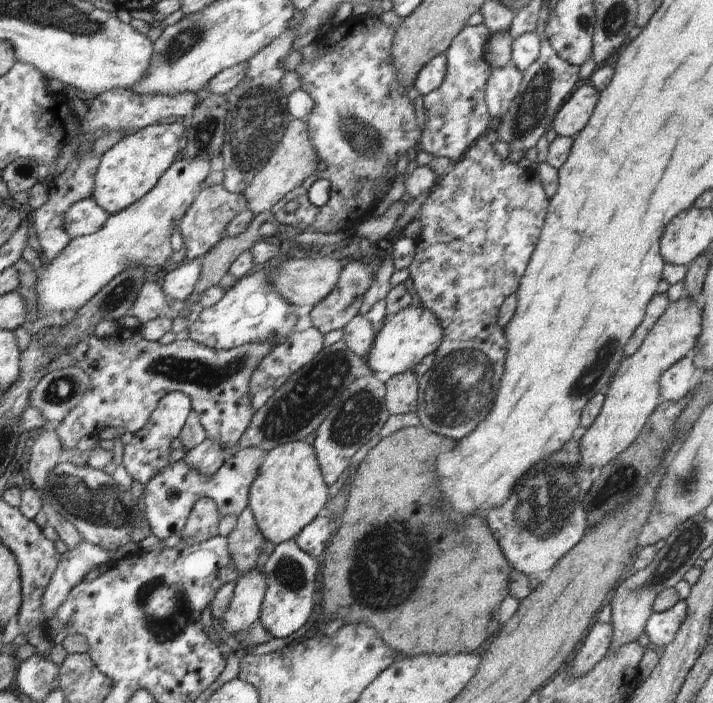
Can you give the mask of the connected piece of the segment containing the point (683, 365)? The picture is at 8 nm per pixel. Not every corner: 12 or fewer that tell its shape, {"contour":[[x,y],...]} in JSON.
{"contour":[[684,357],[660,379],[660,398],[678,402],[691,391],[696,366]]}

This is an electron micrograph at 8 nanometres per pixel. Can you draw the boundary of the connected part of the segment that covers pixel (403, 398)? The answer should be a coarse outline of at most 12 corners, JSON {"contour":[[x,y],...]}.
{"contour":[[412,370],[385,385],[390,415],[416,412],[419,382]]}

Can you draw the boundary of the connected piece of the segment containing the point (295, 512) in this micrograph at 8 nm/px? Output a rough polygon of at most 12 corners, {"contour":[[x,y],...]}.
{"contour":[[305,440],[265,453],[249,507],[265,540],[295,539],[328,488]]}

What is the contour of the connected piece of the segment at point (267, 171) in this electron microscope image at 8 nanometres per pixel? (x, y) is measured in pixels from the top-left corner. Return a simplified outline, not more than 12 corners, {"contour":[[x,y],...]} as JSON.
{"contour":[[288,123],[243,195],[271,211],[319,169],[308,124]]}

